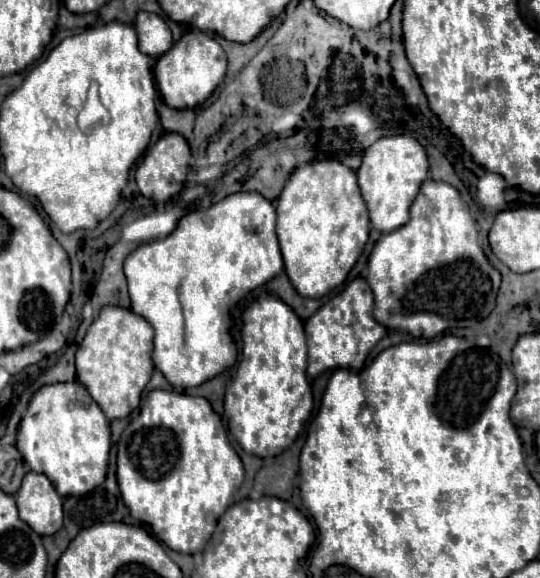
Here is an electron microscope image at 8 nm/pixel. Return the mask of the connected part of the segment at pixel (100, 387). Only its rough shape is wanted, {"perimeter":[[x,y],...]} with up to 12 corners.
{"perimeter":[[102,307],[76,377],[108,419],[128,417],[154,371],[152,325]]}

